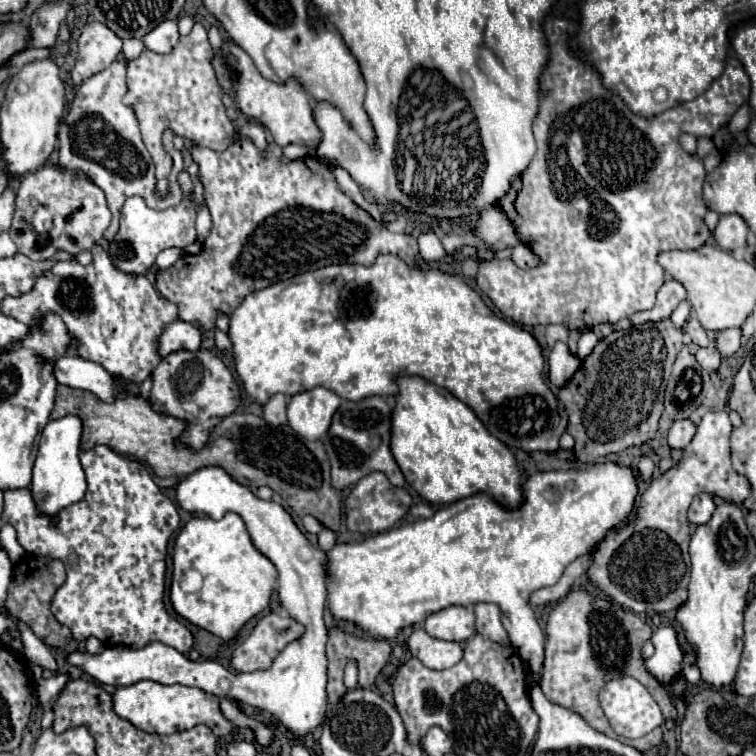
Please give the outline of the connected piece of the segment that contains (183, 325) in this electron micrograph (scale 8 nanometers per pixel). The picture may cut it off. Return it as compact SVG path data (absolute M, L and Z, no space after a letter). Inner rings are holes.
M176 320L168 324L158 340L158 352L168 356L176 350L198 350L202 344L202 330L190 322Z

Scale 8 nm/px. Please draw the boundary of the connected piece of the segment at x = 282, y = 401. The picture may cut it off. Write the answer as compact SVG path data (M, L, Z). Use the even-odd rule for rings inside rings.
M274 394L268 404L262 408L264 410L264 420L268 424L286 424L286 396L284 394Z

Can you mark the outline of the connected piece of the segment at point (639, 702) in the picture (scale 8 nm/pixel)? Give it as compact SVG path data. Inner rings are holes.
M624 676L624 678L618 678L618 680L610 680L600 690L599 701L610 726L614 728L614 732L618 736L640 738L644 734L652 732L656 726L664 724L664 716L662 716L658 704L654 704L654 698L650 698L650 692L636 678Z

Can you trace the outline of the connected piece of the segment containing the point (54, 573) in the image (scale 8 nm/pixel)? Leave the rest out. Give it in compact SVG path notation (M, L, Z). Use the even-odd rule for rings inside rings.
M26 554L14 566L14 574L12 574L12 582L10 582L8 598L6 598L6 608L12 612L12 616L26 622L46 646L54 646L54 648L62 648L72 640L70 630L64 628L62 624L58 624L58 620L50 612L50 602L54 598L54 592L64 584L64 580L66 580L66 572L64 572L64 564L60 560Z

